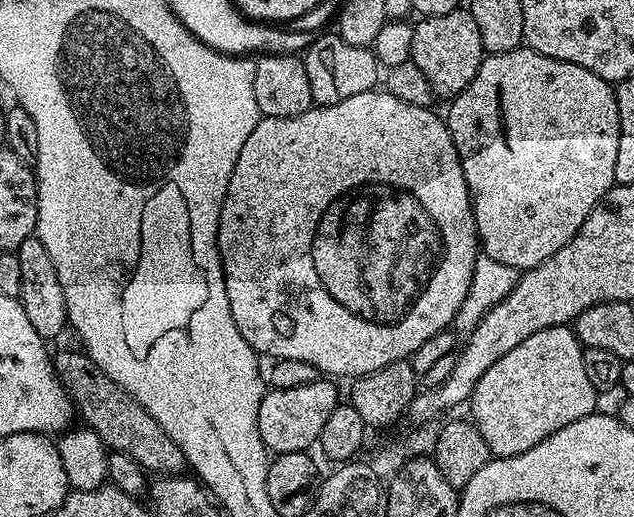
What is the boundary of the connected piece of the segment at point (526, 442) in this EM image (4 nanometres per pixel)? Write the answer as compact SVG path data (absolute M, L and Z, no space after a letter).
M572 326L552 327L539 333L531 333L527 341L515 345L511 353L503 353L483 377L479 377L479 385L475 385L471 408L471 421L483 433L483 441L487 441L490 456L502 459L515 457L519 453L527 453L527 449L535 449L539 441L551 437L559 429L571 425L571 421L579 421L583 417L594 414L598 410L599 393L587 381L587 372L583 369L583 348L577 340L576 330Z

